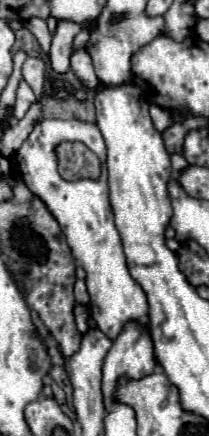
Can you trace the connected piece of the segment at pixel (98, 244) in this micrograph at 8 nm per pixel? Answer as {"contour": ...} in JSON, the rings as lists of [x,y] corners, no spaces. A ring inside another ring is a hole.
{"contour":[[[42,119],[22,147],[16,151],[16,167],[28,189],[38,195],[60,223],[74,259],[86,271],[86,285],[90,293],[90,313],[98,329],[110,339],[116,339],[126,321],[136,319],[148,323],[148,303],[142,287],[130,277],[120,235],[114,227],[114,213],[109,199],[108,175],[106,175],[106,145],[100,129],[94,123],[80,119]],[[60,141],[82,141],[102,161],[102,175],[98,179],[64,181],[57,170],[55,148]]]}

